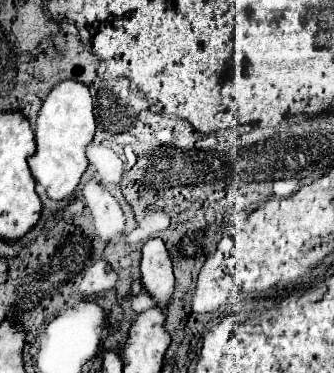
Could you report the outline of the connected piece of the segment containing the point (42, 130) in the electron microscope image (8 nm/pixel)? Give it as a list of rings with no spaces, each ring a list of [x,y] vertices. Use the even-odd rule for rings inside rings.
[[[78,81],[58,83],[44,105],[38,111],[36,119],[36,153],[30,157],[28,165],[34,179],[46,189],[46,195],[54,201],[72,199],[84,171],[88,169],[86,147],[92,143],[96,133],[96,119],[92,113],[92,97],[86,85]]]

